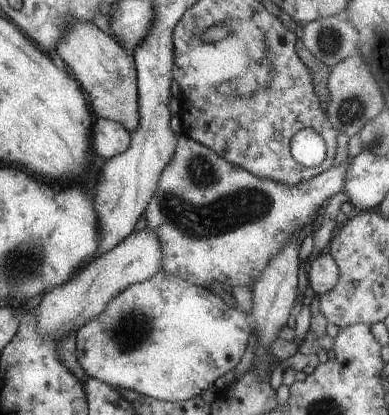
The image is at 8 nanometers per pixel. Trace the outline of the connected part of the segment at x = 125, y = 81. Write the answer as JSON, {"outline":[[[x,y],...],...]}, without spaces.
{"outline":[[[72,20],[65,33],[60,55],[72,67],[74,76],[90,95],[91,107],[99,118],[121,123],[130,131],[140,123],[140,92],[137,90],[137,66],[132,53],[94,22]]]}

